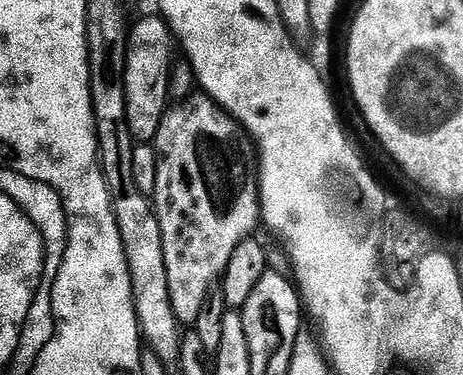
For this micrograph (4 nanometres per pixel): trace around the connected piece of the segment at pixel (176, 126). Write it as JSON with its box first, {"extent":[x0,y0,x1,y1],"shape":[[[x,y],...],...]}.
{"extent":[153,96,249,324],"shape":[[[206,96],[191,98],[188,102],[183,102],[180,106],[172,105],[164,114],[157,136],[153,139],[153,147],[163,159],[159,162],[159,171],[155,174],[155,194],[153,193],[153,205],[155,215],[161,228],[161,244],[163,245],[163,255],[165,256],[165,272],[168,274],[168,296],[170,298],[169,310],[173,315],[176,323],[189,322],[185,324],[195,324],[199,318],[199,313],[203,310],[203,297],[207,294],[207,289],[211,286],[211,281],[218,279],[229,264],[229,256],[235,251],[235,245],[242,242],[248,237],[249,230],[243,223],[243,205],[246,204],[247,198],[247,170],[243,167],[243,162],[239,159],[239,138],[235,135],[237,123],[227,111],[221,109],[213,99]]]}

